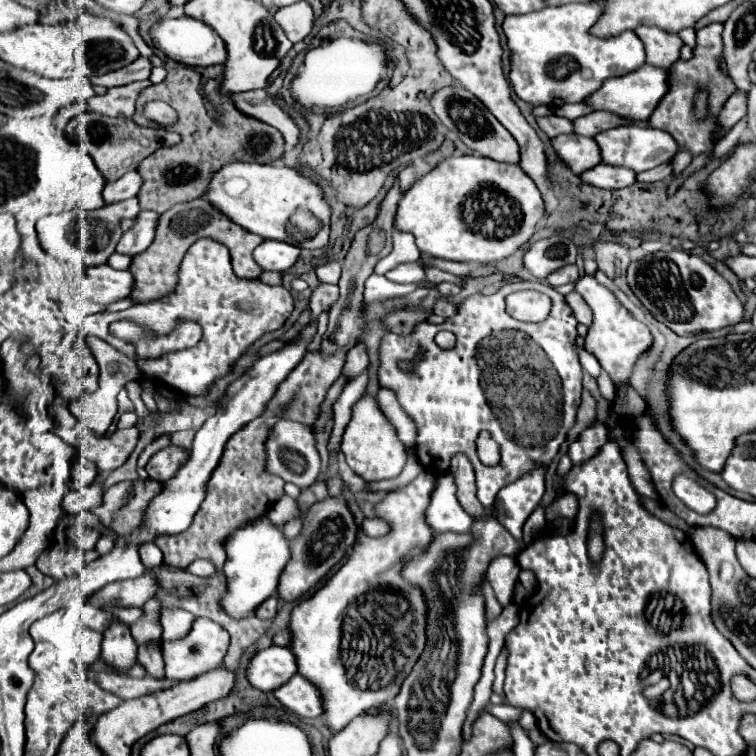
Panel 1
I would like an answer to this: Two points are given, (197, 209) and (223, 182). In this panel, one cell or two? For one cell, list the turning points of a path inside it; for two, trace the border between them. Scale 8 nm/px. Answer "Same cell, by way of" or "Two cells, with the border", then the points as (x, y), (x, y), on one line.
Two cells, with the border (204, 197), (218, 212), (221, 212), (221, 215), (226, 216), (234, 224), (238, 224), (238, 226), (245, 228), (248, 232), (257, 234), (263, 239)

